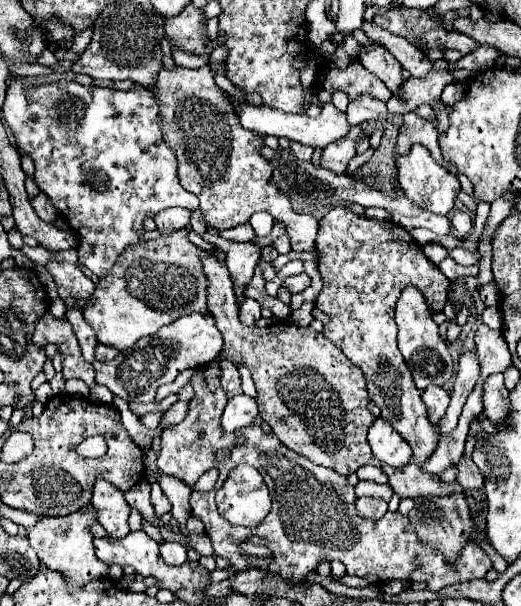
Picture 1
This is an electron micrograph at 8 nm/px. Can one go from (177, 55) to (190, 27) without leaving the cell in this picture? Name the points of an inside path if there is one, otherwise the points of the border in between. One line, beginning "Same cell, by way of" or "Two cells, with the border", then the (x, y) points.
Two cells, with the border (173, 48), (183, 50), (188, 54), (202, 56), (203, 54), (206, 54), (206, 52), (208, 52), (208, 42), (211, 42), (213, 40)

